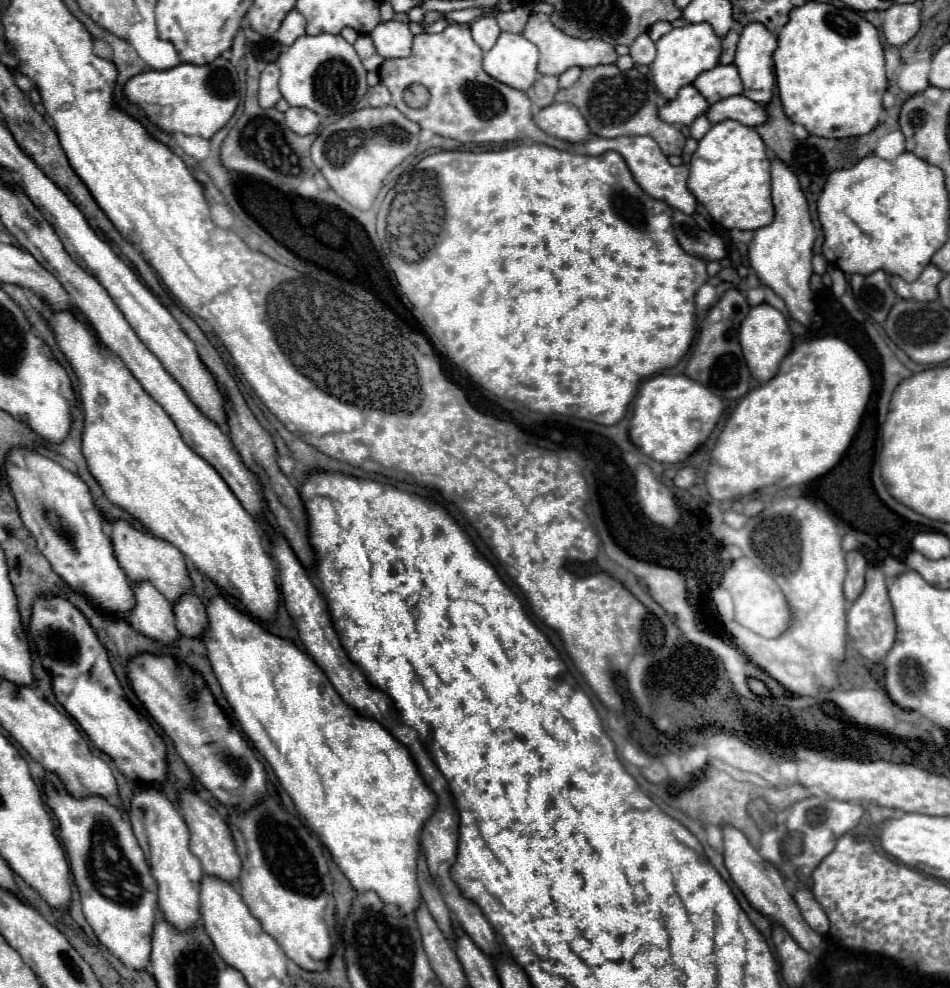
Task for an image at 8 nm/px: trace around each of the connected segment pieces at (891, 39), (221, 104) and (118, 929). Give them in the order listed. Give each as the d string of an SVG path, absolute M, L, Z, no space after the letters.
M915 4L891 6L883 20L883 34L887 44L903 46L907 44L921 26L921 10Z
M217 58L213 64L205 66L179 64L171 70L141 72L123 86L123 94L141 106L145 118L149 118L149 122L159 130L167 134L181 132L185 136L201 136L209 140L229 122L239 104L239 78L235 66L229 60Z
M47 780L49 806L59 820L59 836L79 888L83 914L95 930L99 942L129 970L145 970L151 954L151 932L157 912L157 884L149 864L133 836L127 814L121 814L105 798L73 798L59 792L53 780Z

